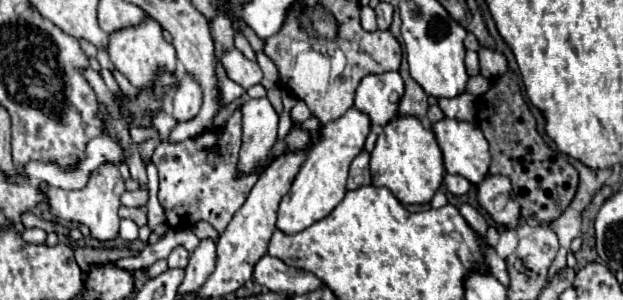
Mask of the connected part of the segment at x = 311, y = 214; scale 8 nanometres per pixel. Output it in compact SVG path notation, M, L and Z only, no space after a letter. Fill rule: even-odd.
M350 108L338 120L320 126L320 136L308 150L306 162L302 164L298 176L294 178L290 192L280 202L276 220L276 228L280 232L288 236L298 234L308 226L312 226L314 222L326 218L340 204L340 200L346 194L346 178L350 162L362 152L368 132L370 132L370 118L356 108Z

